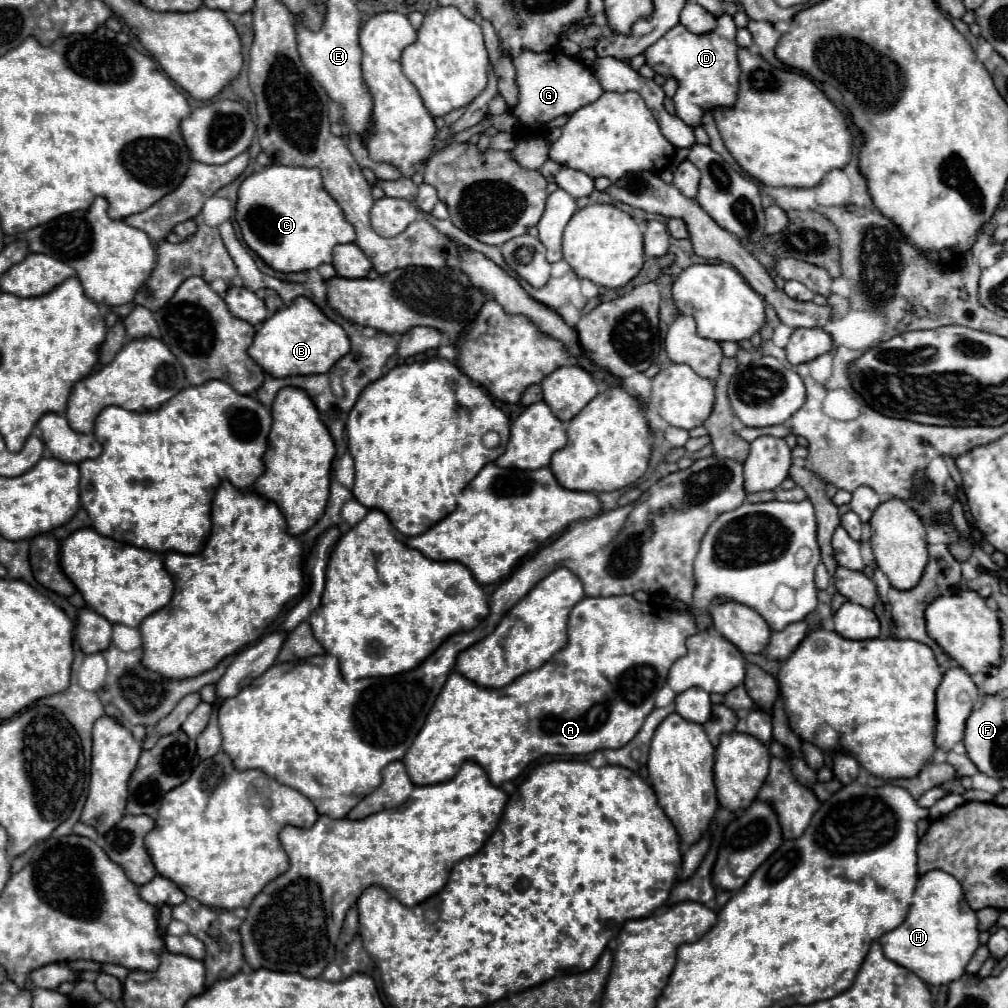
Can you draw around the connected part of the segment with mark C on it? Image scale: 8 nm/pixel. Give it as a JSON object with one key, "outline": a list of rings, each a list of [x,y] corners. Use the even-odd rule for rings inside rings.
{"outline":[[[269,165],[249,175],[239,187],[235,219],[241,227],[241,235],[245,243],[249,245],[249,249],[253,249],[269,267],[281,273],[307,271],[307,269],[317,269],[323,263],[331,263],[335,245],[355,241],[355,229],[345,219],[337,201],[323,189],[321,173],[317,169],[307,169],[307,167]]]}

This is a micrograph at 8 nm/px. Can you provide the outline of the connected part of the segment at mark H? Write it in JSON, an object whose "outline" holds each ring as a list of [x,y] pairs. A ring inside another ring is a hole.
{"outline":[[[929,871],[917,883],[905,921],[885,933],[879,943],[887,959],[913,971],[927,985],[947,985],[963,977],[965,965],[979,947],[977,937],[977,917],[963,899],[961,883],[945,871]]]}

